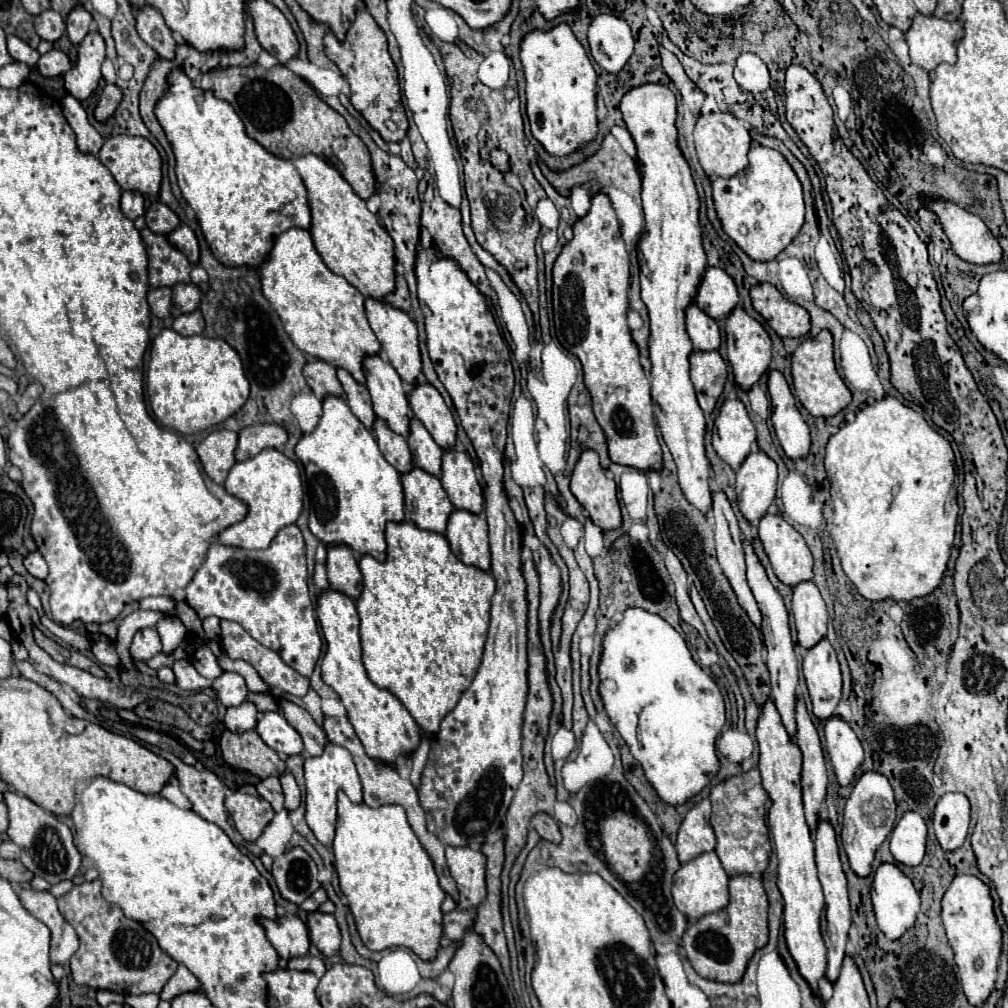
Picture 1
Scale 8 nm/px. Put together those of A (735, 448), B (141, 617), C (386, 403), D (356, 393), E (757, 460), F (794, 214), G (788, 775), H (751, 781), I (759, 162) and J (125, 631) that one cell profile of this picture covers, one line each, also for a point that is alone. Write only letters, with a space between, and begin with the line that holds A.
A
B J
C
D
E
F I
G
H

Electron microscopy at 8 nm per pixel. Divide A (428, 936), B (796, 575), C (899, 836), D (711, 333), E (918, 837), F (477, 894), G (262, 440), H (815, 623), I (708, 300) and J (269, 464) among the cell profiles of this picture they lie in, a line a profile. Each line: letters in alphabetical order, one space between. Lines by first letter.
A
B
C E
D
F
G
H
I
J

